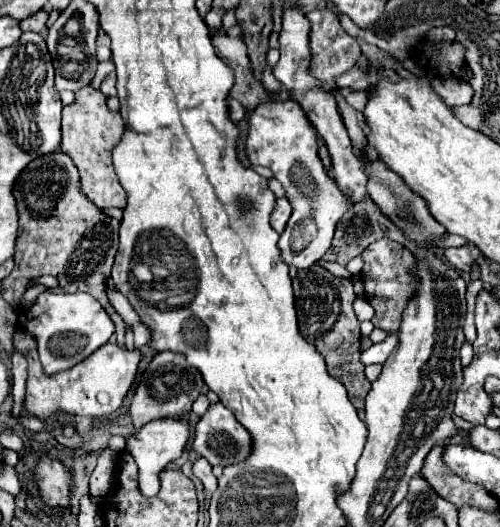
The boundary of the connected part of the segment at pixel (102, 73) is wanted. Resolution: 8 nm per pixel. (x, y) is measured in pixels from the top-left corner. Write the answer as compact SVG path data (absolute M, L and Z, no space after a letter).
M112 61L99 63L95 77L94 77L91 85L93 85L93 87L95 87L95 89L99 89L99 85L101 85L101 83L105 79L105 77L113 71L115 71L115 66Z

